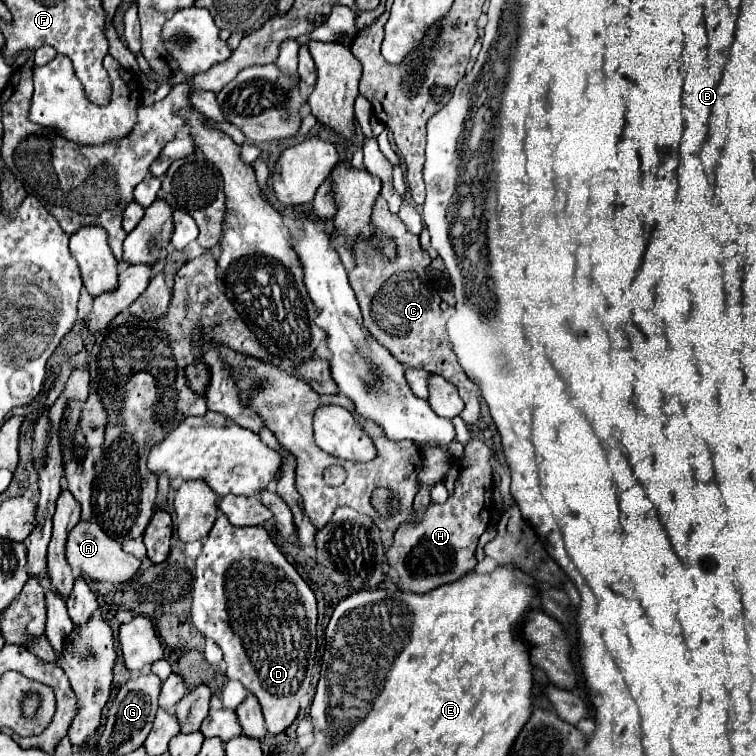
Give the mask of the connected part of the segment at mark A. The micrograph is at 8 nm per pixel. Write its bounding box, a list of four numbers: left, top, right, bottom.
[67,520,141,584]

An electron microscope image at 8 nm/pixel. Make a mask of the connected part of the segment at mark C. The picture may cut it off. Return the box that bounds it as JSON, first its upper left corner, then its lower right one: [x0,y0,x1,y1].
[349,196,479,424]

